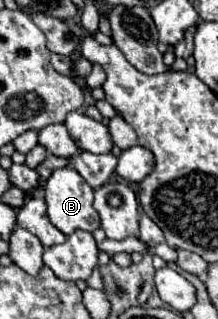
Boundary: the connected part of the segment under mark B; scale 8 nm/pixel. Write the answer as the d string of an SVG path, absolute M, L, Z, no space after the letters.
M60 168L54 170L52 176L48 178L44 186L44 200L48 204L48 216L50 222L62 232L62 234L72 234L74 230L88 230L94 232L100 228L98 222L98 212L92 206L94 190L82 182L82 176L74 168Z

